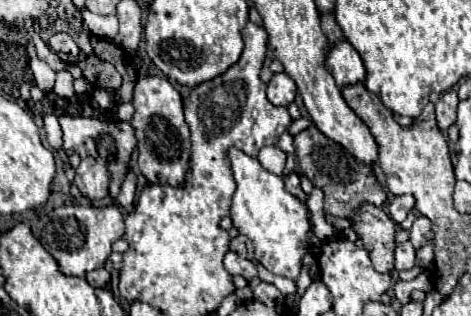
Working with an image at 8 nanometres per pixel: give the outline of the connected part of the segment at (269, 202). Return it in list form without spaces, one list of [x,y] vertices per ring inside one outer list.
[[[230,148],[228,160],[236,180],[236,192],[230,206],[234,228],[252,240],[254,258],[266,270],[295,281],[300,274],[300,260],[308,252],[308,208],[284,188],[280,176],[264,170],[256,158]]]

